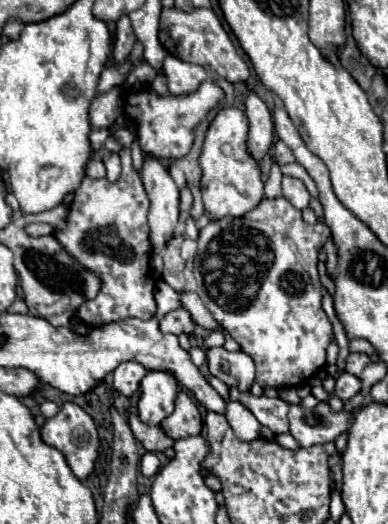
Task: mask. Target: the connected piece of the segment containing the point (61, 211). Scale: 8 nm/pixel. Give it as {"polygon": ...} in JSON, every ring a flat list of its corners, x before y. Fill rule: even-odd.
{"polygon":[[60,204,60,206,52,208,52,210,46,210,38,214,27,214,25,216,38,216,38,218,40,218,40,222,48,222,48,224,52,224,54,228,64,228,66,214,68,214,68,208]]}

